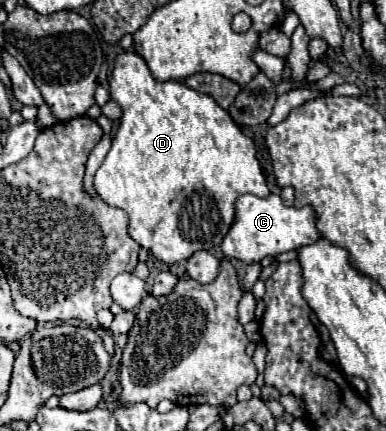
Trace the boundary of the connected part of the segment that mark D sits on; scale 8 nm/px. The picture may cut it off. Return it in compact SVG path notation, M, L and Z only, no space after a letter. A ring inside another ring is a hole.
M121 50L117 54L109 82L109 96L121 108L121 118L111 140L111 150L95 174L97 194L109 206L127 212L129 236L139 246L151 250L157 260L175 264L187 260L197 250L207 250L223 258L221 242L233 224L237 198L243 194L255 194L261 198L269 196L253 140L243 134L229 112L209 98L209 94L201 94L175 80L157 82L145 60L135 50ZM183 202L185 230L181 224Z

